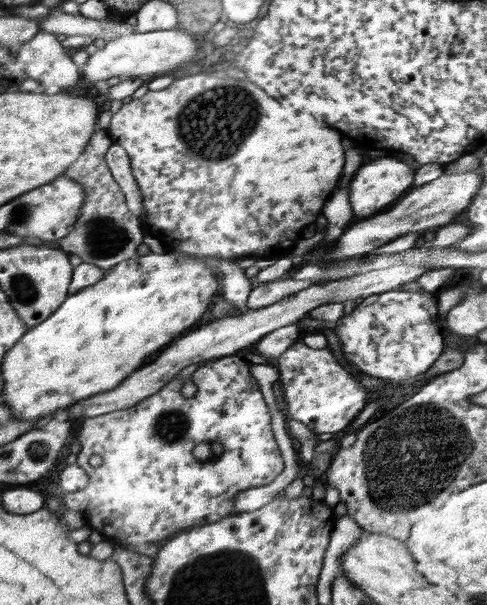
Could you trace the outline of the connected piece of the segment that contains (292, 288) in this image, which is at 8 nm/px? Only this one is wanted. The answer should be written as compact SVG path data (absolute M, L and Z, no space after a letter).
M287 276L280 280L260 284L250 292L246 307L249 309L268 307L268 305L295 294L301 289L315 285L316 280L317 279L295 280Z

